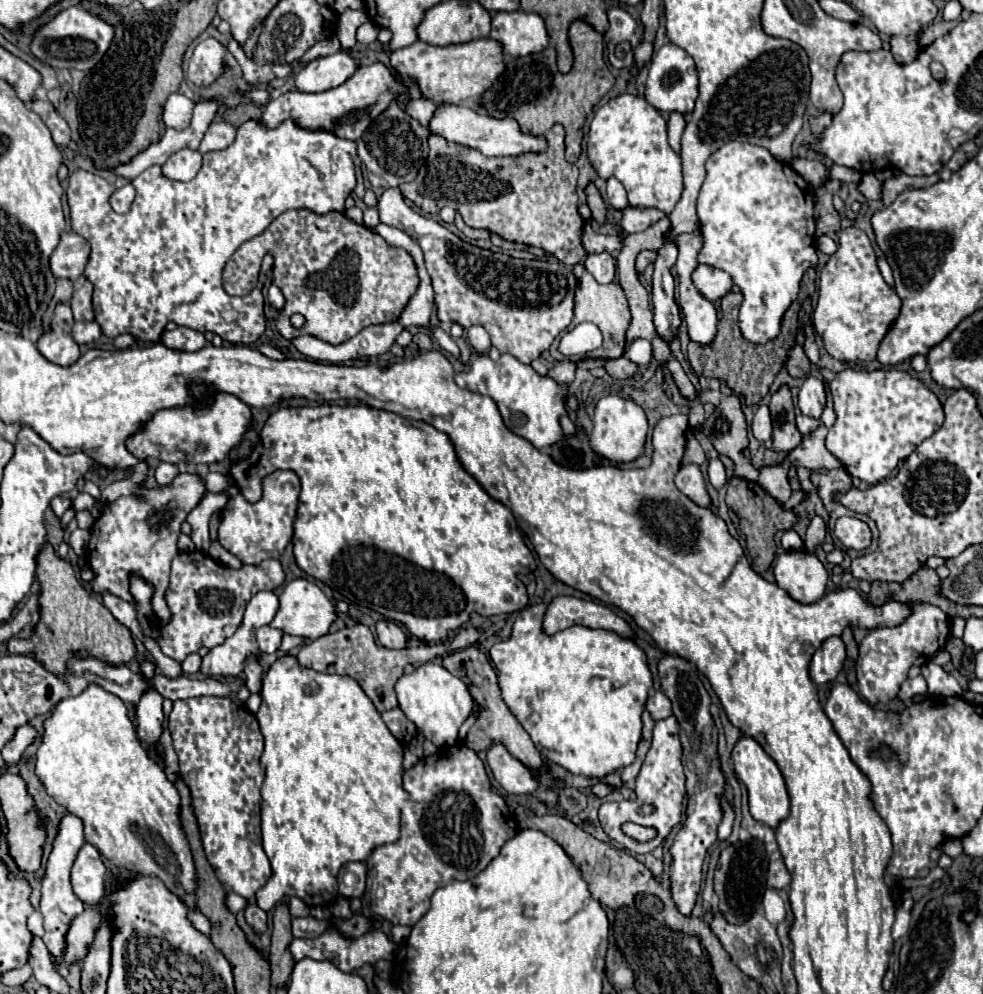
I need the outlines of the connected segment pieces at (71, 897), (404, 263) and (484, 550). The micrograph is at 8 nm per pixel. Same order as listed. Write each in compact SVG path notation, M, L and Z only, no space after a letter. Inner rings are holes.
M66 813L58 823L58 833L52 841L52 851L46 863L46 873L42 877L42 899L40 899L40 913L44 915L44 943L48 951L54 957L60 957L64 951L64 931L68 931L68 923L72 921L72 915L78 915L84 909L84 903L78 899L78 895L72 891L70 885L70 869L76 859L78 849L84 845L84 825L82 819L78 819L72 813Z
M292 209L292 211L286 211L284 215L276 217L272 221L272 225L268 227L268 231L264 231L264 235L246 241L228 259L228 263L224 267L224 277L222 277L224 289L228 295L242 295L242 287L250 289L256 285L258 261L262 261L262 257L266 253L270 253L274 257L274 283L282 289L282 293L286 297L286 305L282 307L278 323L276 323L278 333L286 339L310 333L310 335L314 335L326 343L332 343L332 345L344 343L370 325L398 321L400 313L404 311L406 303L410 301L410 297L416 293L416 287L418 287L416 265L408 251L388 245L376 231L354 223L340 211L318 215L310 209ZM296 313L304 315L304 319L306 319L304 327L300 327L300 329L296 329L290 323L290 317Z
M316 405L316 407L282 407L276 413L272 413L262 431L260 439L254 445L248 467L244 469L246 485L238 485L240 493L248 501L256 501L262 495L260 479L276 469L290 469L294 471L302 481L300 491L300 503L298 503L298 515L294 521L294 557L296 565L308 573L310 577L316 577L318 581L326 583L330 589L340 593L346 603L352 603L356 607L372 609L380 615L384 615L390 621L404 623L412 635L426 643L438 643L446 641L456 629L460 629L464 623L470 621L470 613L478 611L480 615L500 615L500 613L512 613L528 603L526 587L518 579L520 567L529 568L533 571L536 568L535 559L524 542L523 535L520 535L516 519L512 521L512 511L504 507L502 503L494 501L480 483L458 463L454 447L442 431L434 429L430 423L424 421L412 421L406 417L400 417L396 413L384 411L384 409L372 409L368 405L356 405L356 407L338 407L338 405Z

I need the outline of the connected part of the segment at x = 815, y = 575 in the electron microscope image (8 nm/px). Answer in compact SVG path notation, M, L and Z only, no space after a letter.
M804 551L780 553L776 557L774 577L778 587L782 587L792 599L804 605L818 603L826 593L826 567L818 561L818 557Z

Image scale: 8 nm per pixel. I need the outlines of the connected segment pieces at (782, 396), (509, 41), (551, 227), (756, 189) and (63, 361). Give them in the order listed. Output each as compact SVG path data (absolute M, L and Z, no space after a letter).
M782 385L776 393L772 393L768 407L774 425L774 435L772 435L774 449L792 451L802 441L802 435L794 423L794 399L790 387Z
M522 9L496 13L492 17L490 37L498 39L504 45L504 53L514 57L538 53L550 43L544 19L538 13L526 13Z
M554 125L546 137L550 147L544 155L528 153L520 157L488 159L476 149L430 135L426 173L418 175L412 183L402 183L400 191L424 213L436 215L442 207L452 207L454 203L454 209L462 215L466 225L488 229L506 241L540 247L560 263L576 265L586 257L580 241L584 219L580 219L578 213L578 169L564 159L564 127Z
M730 141L714 151L706 161L706 173L698 197L698 219L704 235L704 247L698 261L732 275L734 285L744 293L740 331L752 343L766 343L780 333L780 319L796 299L802 275L818 263L814 245L814 189L810 189L788 163L774 159L768 149L740 141Z
M56 303L50 331L46 331L36 343L38 351L48 361L62 365L62 367L68 367L80 359L82 353L80 353L78 343L72 339L72 325L74 325L74 319L72 319L70 305Z

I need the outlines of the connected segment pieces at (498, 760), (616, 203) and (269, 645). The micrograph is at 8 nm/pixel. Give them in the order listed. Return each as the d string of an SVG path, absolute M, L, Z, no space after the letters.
M496 743L488 749L488 765L496 781L508 793L524 795L524 793L534 793L538 787L536 773L516 757L512 757L502 743Z
M616 177L608 179L608 203L616 209L626 209L628 207L628 199L626 199L626 191L622 187L622 183Z
M264 625L258 629L258 647L262 653L276 653L280 649L280 641L282 641L282 631L274 629L270 625Z

